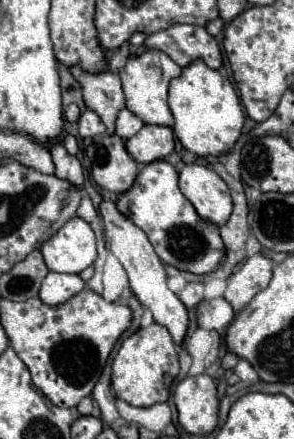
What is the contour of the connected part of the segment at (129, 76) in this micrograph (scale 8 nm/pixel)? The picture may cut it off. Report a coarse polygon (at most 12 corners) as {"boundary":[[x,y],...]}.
{"boundary":[[163,52],[129,58],[119,78],[143,124],[173,128],[167,88],[181,68]]}

